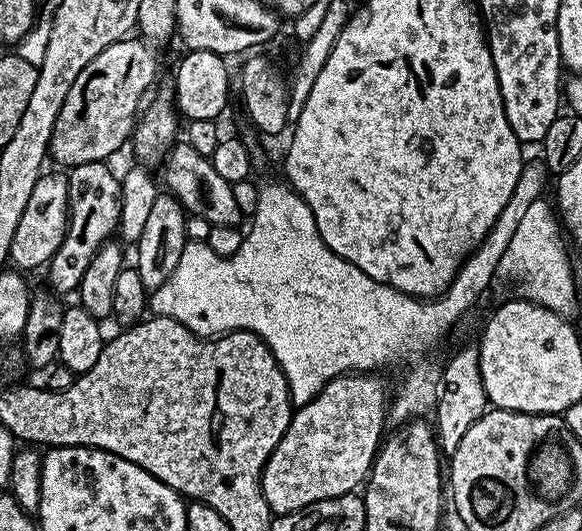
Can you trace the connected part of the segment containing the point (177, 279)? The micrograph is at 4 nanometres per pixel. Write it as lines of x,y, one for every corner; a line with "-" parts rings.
528,160
521,171
521,179
517,179
517,187
513,187
513,195
509,195
509,203
505,203
505,207
501,210
501,215
497,215
497,223
493,223
493,227
487,232
487,238
482,241
479,248
463,262
463,267
460,269
451,286
445,290
439,297
430,299
420,299
418,297
410,297
408,293
399,293
391,285
383,285
377,279
369,279
369,275
365,275
365,271
361,271
357,267
353,267
353,263
349,263
345,259
341,259
328,245
321,239
321,235
317,231
317,223
313,219
313,211
309,211
309,207
305,203
305,199
299,196
290,185
280,183
280,185
259,185
259,202
257,203
257,211
250,218
251,230
246,230
241,247
237,251
237,255
232,257
222,257
221,255
213,255
213,251
207,246
206,241
188,241
185,251
181,255
181,263
177,263
177,271
173,271
173,275
169,275
169,279
165,279
165,283
161,283
161,287
157,287
149,297
149,309
152,314
168,317
169,319
177,319
189,331
193,331
199,337
216,338
222,337
224,333
236,333
244,329
250,333
255,333
266,343
269,351
273,351
273,355
277,359
277,363
281,367
281,371
287,380
287,390
291,396
292,406
298,407
309,403
314,399
323,388
326,387
335,377
341,377
349,373
369,373
372,371
383,371
386,365
399,365
402,361
411,361
418,353
423,353
426,349
431,349
475,304
479,301
479,296
486,291
491,285
491,280
496,280
498,263
501,262
501,255
505,252
505,247
509,246
509,239
516,232
520,220
527,213
528,208
533,204
534,200
542,198
545,191
543,188
547,185
549,174
546,165
542,160

